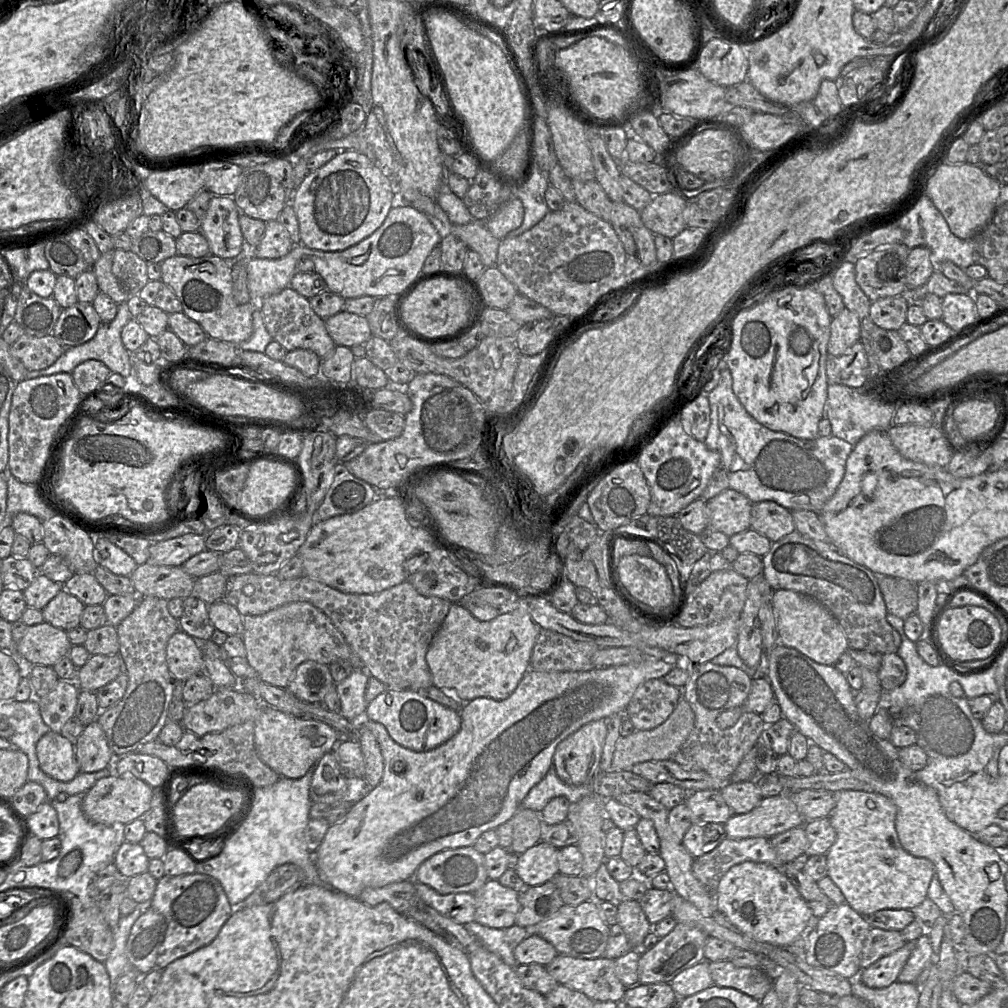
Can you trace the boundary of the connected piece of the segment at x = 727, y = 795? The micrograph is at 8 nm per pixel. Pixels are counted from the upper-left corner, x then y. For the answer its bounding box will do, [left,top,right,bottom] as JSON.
[720,781,763,814]

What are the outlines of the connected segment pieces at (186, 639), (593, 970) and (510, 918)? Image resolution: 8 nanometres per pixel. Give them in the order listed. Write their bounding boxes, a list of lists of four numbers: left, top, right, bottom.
[[166,629,203,681],[546,954,627,1003],[474,880,520,929]]

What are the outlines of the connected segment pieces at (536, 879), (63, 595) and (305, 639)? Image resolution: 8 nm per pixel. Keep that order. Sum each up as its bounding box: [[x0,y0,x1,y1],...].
[[515,840,559,887],[42,588,85,630],[242,602,364,689]]

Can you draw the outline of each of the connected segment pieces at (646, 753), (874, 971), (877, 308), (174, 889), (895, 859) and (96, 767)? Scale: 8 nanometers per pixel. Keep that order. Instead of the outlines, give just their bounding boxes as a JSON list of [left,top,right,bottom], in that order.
[[610,697,695,771],[858,941,915,988],[870,295,909,331],[147,872,234,970],[826,790,935,917],[74,720,115,772]]

